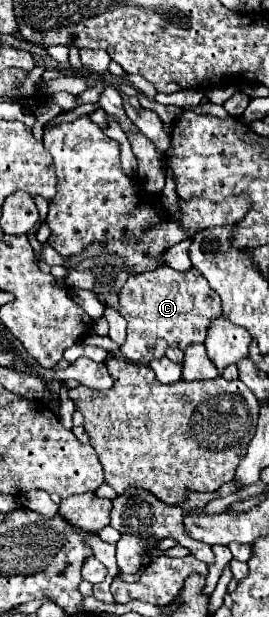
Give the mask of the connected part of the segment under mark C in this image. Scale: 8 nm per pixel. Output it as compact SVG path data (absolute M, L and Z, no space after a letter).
M161 266L145 274L133 274L121 288L119 300L119 312L127 320L127 340L119 350L135 364L149 364L155 358L163 358L167 348L185 350L191 344L205 342L211 322L221 316L219 298L197 268L177 272Z

